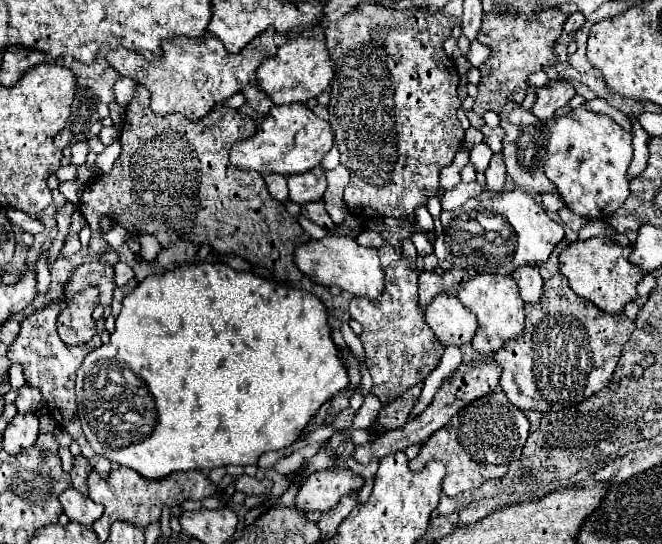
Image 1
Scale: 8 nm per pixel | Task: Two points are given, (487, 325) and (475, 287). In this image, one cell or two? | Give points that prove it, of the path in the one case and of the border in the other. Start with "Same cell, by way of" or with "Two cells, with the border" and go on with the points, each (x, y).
Same cell, by way of (483, 318)

